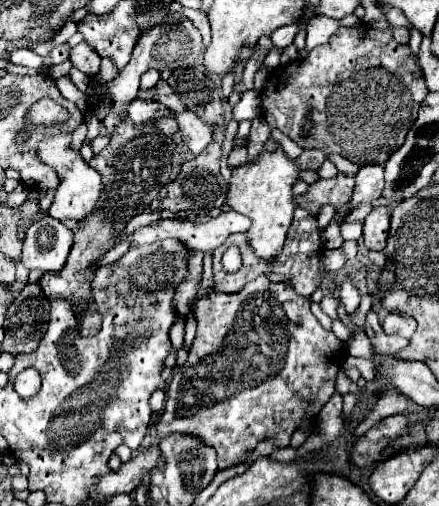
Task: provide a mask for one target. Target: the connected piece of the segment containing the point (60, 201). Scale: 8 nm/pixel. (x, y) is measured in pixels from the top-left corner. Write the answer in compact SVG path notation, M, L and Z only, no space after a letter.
M71 133L45 137L37 147L37 159L41 163L49 165L51 169L55 169L59 179L61 179L61 183L55 191L55 201L49 207L49 215L59 219L59 221L65 221L65 219L81 221L81 219L85 219L95 209L95 203L99 201L101 175L93 167L89 167L89 163L83 161L83 157L77 149L71 147Z

